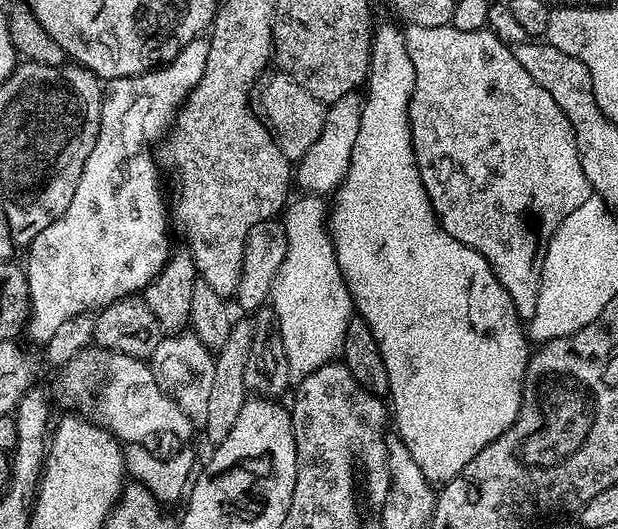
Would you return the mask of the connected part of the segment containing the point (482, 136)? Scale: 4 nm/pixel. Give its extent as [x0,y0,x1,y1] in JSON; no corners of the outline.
[406,24,592,322]

